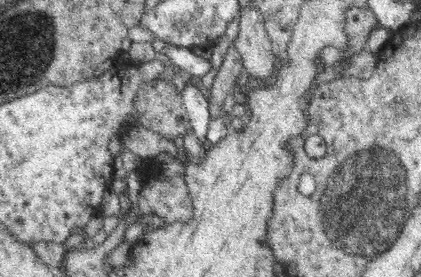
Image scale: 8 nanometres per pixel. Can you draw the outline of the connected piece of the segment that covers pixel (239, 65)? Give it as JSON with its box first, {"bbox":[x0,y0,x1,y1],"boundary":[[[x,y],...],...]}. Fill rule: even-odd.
{"bbox":[208,49,245,119],"boundary":[[[228,49],[223,57],[221,67],[216,74],[211,91],[208,92],[209,113],[211,119],[221,117],[222,104],[232,88],[245,79],[243,60],[236,50]]]}

